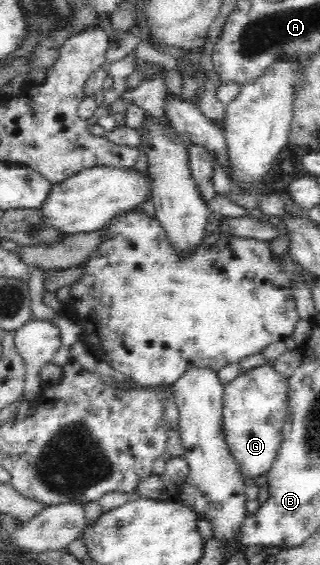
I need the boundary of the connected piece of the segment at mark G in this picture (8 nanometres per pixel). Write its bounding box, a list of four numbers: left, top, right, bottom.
[222,365,288,479]

